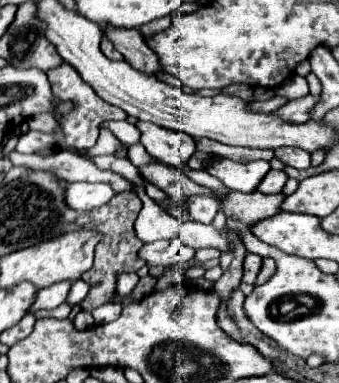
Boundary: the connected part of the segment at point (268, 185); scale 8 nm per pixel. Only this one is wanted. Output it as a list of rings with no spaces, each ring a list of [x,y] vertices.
[[[270,170],[264,178],[262,178],[262,182],[258,184],[258,192],[262,192],[262,194],[278,194],[280,190],[282,190],[282,186],[286,184],[286,180],[288,180],[288,176],[284,174],[284,172],[280,172],[280,170]]]

